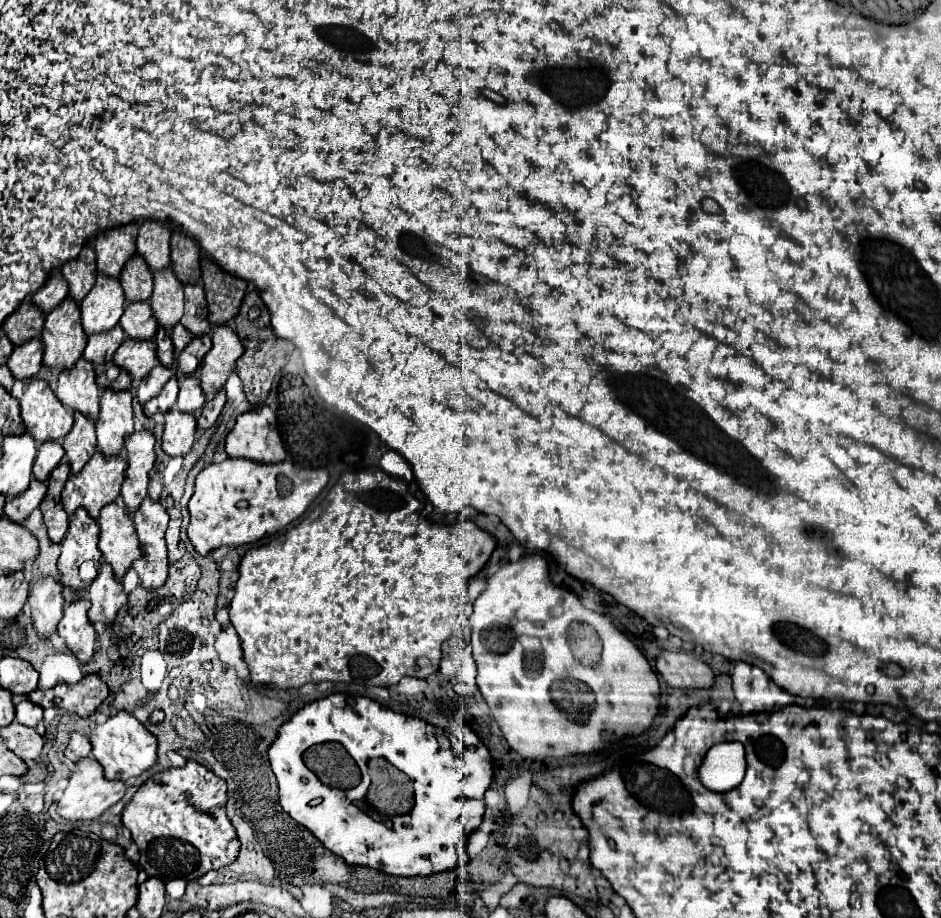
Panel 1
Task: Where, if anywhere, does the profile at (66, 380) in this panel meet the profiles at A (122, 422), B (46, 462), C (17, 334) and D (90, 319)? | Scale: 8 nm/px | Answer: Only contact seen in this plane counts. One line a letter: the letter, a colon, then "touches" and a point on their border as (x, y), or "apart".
A: touches (98, 404)
B: apart
C: apart
D: apart

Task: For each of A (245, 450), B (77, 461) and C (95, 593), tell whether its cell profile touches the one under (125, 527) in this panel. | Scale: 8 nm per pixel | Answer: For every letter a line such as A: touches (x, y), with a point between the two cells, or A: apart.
A: apart
B: apart
C: touches (111, 569)

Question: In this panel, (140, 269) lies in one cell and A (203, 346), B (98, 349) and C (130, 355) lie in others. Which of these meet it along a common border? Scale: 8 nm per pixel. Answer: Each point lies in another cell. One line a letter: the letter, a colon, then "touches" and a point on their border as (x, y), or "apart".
A: apart
B: apart
C: apart

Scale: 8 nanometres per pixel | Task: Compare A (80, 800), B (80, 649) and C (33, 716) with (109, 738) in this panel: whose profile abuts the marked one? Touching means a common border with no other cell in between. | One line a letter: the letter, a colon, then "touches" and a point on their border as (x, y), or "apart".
A: touches (103, 770)
B: apart
C: apart

